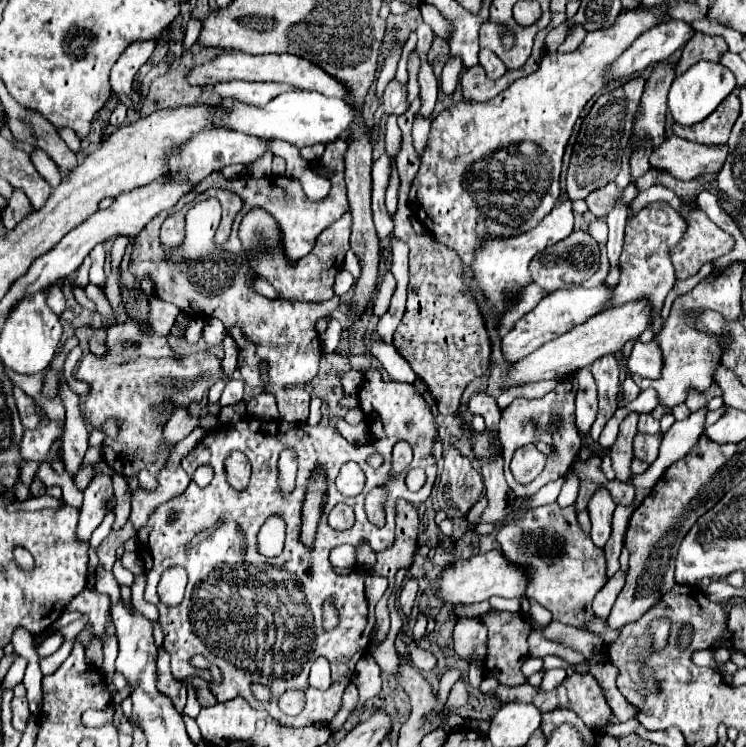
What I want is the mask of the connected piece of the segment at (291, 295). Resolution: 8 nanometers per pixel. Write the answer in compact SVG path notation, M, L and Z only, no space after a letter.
M250 210L240 222L238 238L242 242L244 252L250 258L252 270L274 286L274 290L278 292L278 298L284 298L290 302L298 302L298 300L322 302L322 300L330 300L334 296L334 288L332 288L334 278L340 272L344 254L350 248L348 240L350 240L351 225L351 213L346 212L340 220L336 220L332 226L328 226L322 232L322 236L316 238L316 244L310 250L310 254L306 254L298 262L286 260L286 254L282 252L282 234L278 230L278 222L274 222L274 216L266 214L266 210Z

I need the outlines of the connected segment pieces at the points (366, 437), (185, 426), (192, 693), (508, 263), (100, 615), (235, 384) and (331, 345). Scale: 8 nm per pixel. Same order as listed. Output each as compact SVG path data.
M338 420L336 422L336 426L338 426L338 432L348 440L348 442L352 442L352 444L358 444L358 446L364 446L364 444L368 444L370 442L370 434L368 434L368 426L366 426L366 420L362 420L360 424L356 424L356 426L350 426L350 424L346 424L346 420Z
M178 410L174 418L168 422L168 428L164 430L168 446L176 446L184 436L188 436L196 426L202 426L206 430L212 430L218 426L218 420L212 416L206 418L190 418L186 410Z
M188 688L188 702L186 702L186 714L188 716L192 716L192 718L196 718L198 716L198 712L200 712L200 702L198 702L198 696L196 696L196 688Z
M562 200L554 206L554 210L530 232L524 232L516 238L508 238L508 240L486 240L480 244L476 258L472 262L472 272L478 278L478 290L482 290L488 298L488 302L494 306L494 312L500 316L506 312L506 300L508 298L516 298L518 288L526 286L532 282L530 272L528 272L528 264L530 260L544 250L550 244L560 242L562 238L566 238L572 232L574 226L574 210L572 210L572 200Z
M84 588L68 606L66 612L80 612L86 614L90 618L90 624L94 626L94 634L98 638L104 636L104 626L108 620L108 608L110 608L110 600L106 594L94 592Z
M228 380L226 382L226 388L220 396L220 406L228 406L228 404L234 404L234 402L240 402L242 400L242 392L244 392L244 382L242 380Z
M330 315L328 329L322 335L320 335L320 339L323 344L321 345L322 351L324 353L331 353L339 347L341 332L341 324Z

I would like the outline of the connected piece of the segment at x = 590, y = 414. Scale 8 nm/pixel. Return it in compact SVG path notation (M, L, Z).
M588 368L576 370L574 376L578 378L578 394L576 394L576 426L580 434L586 434L596 420L598 412L598 394L596 382Z

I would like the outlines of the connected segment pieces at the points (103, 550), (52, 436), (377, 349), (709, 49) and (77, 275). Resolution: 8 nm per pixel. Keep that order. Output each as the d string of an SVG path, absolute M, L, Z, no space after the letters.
M130 520L120 528L116 533L111 533L106 537L97 548L99 563L110 571L117 559L116 551L119 546L123 545L127 540L136 536L136 532Z
M50 420L50 424L46 424L46 426L40 424L34 430L26 430L22 444L20 444L22 456L26 456L26 460L38 462L38 464L44 462L50 454L52 442L60 436L62 436L62 426L54 420Z
M374 342L370 348L362 348L362 352L370 352L372 356L376 356L378 362L384 366L384 370L390 374L390 378L394 378L396 382L412 384L416 380L416 374L410 370L410 364L406 360L402 360L402 356L396 352L394 346Z
M698 32L683 48L682 56L677 63L675 74L682 75L690 66L694 66L700 60L720 60L724 50L718 46L718 40L714 36Z
M86 258L84 262L82 262L82 266L80 266L80 272L74 272L74 276L72 276L72 284L74 286L80 286L80 288L84 288L86 284L88 284L88 270L91 267L91 259Z

